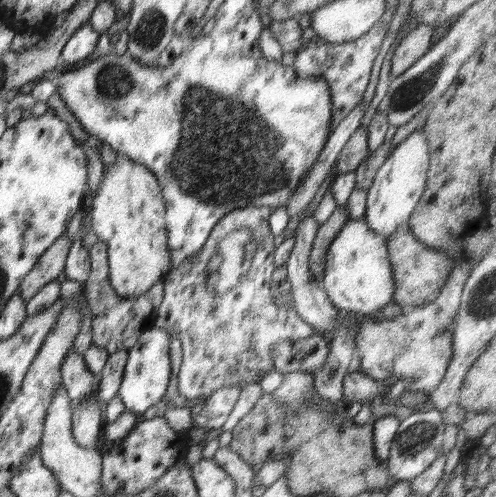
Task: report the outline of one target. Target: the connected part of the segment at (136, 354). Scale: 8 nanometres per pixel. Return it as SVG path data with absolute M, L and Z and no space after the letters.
M154 326L144 331L134 346L128 350L123 379L117 393L123 400L125 410L141 416L150 406L165 398L171 377L169 338L167 330Z

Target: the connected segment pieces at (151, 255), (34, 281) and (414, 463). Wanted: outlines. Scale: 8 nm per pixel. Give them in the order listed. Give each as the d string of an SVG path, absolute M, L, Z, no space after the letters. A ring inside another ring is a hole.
M119 155L116 163L103 172L93 196L90 231L107 245L110 286L118 296L144 296L174 268L168 256L165 214L162 190L146 166Z
M63 234L42 254L34 268L22 279L19 284L19 293L24 300L30 300L46 283L56 281L59 274L65 270L65 263L72 248L73 241L70 241Z
M436 409L414 412L400 421L396 436L391 442L389 457L386 460L386 468L390 476L398 481L409 481L422 474L441 455L446 427L447 425L442 421L441 412Z

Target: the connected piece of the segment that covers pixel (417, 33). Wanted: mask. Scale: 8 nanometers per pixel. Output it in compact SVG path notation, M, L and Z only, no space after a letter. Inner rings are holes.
M418 25L402 41L394 51L389 73L391 80L406 72L419 58L422 58L432 46L434 36L433 25Z

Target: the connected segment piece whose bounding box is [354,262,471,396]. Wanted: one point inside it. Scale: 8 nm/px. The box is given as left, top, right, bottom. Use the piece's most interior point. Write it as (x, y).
(417, 344)

